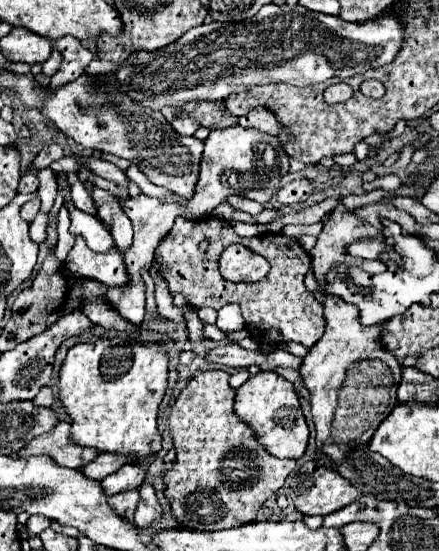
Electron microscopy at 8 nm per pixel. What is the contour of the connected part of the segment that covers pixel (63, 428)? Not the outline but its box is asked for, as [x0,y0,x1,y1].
[18,422,98,468]

